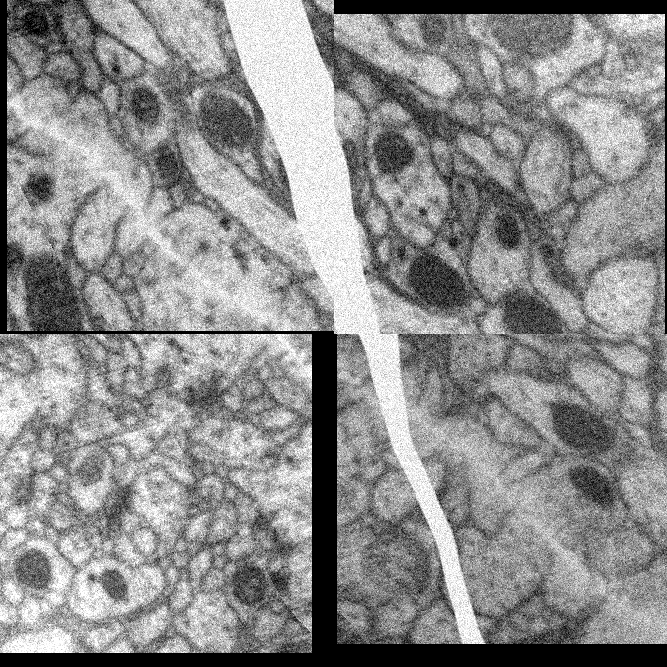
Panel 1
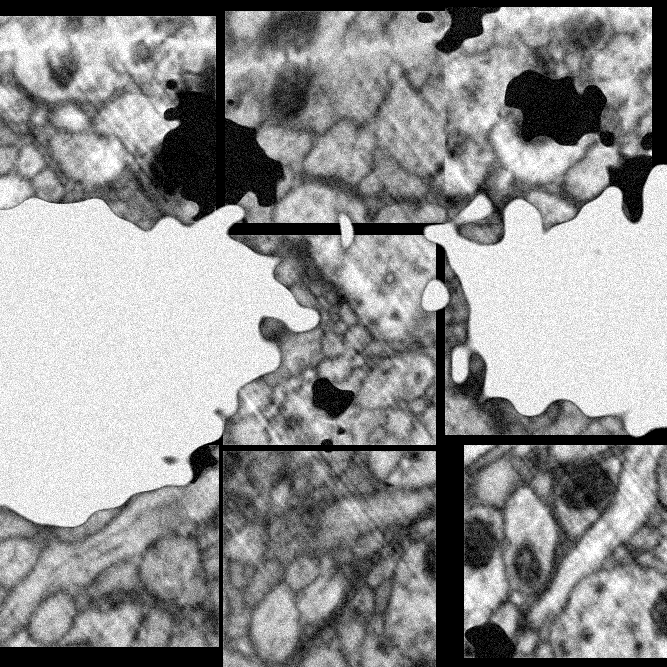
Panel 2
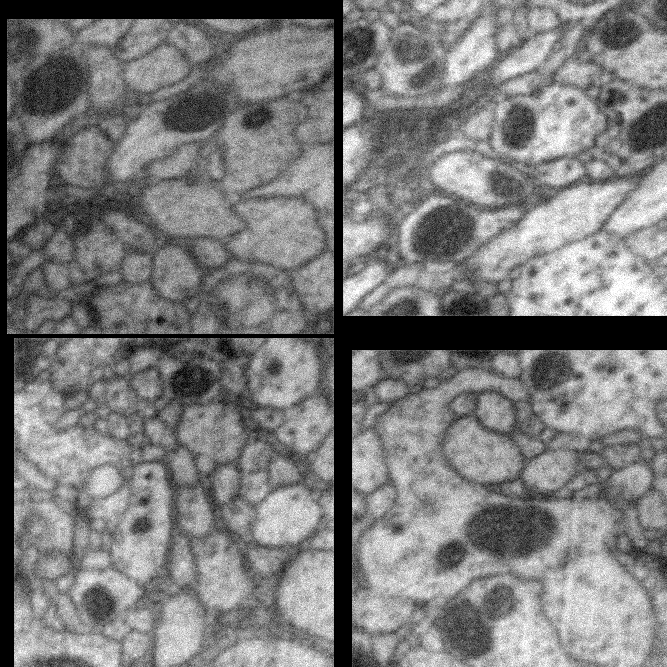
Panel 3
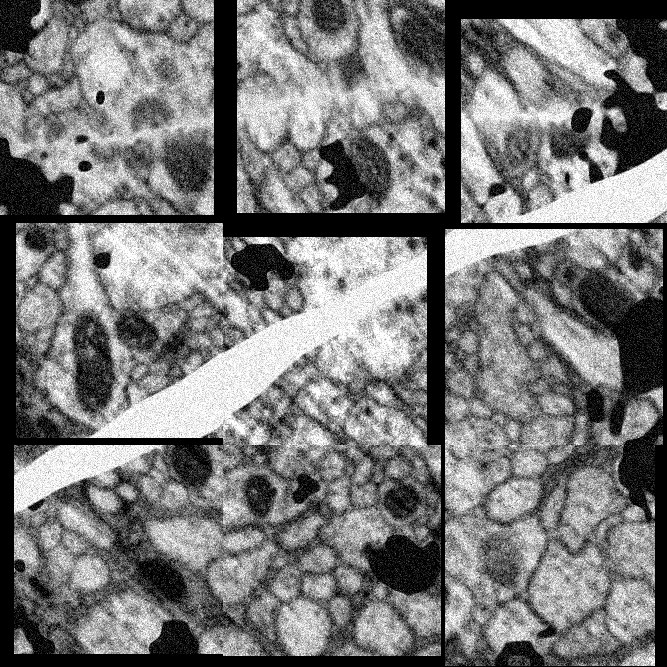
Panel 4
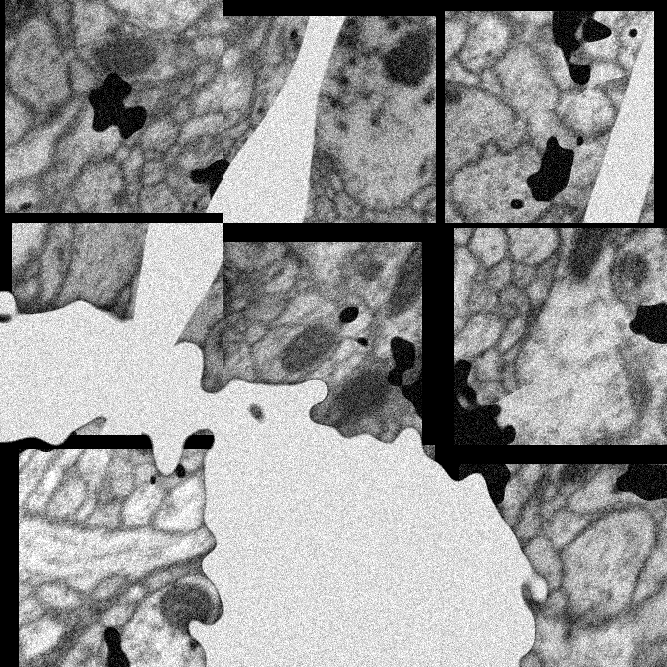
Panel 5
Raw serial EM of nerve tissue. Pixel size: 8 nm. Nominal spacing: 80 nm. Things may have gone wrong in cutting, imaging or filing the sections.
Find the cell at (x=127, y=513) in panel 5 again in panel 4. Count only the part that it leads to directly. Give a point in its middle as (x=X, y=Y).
(x=607, y=28)

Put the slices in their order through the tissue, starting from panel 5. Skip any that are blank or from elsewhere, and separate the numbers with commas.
5, 2, 4, 1, 3

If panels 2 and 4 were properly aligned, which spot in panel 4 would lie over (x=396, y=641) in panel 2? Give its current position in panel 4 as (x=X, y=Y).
(x=626, y=253)

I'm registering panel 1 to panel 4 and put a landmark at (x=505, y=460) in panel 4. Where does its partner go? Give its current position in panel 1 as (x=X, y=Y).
(x=384, y=458)

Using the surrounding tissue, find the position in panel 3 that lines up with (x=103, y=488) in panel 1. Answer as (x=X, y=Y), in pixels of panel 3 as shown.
(x=46, y=503)

